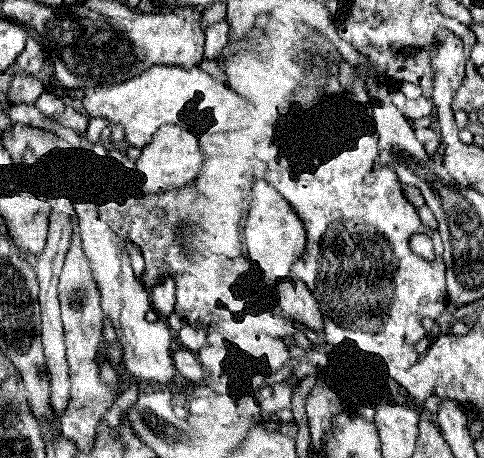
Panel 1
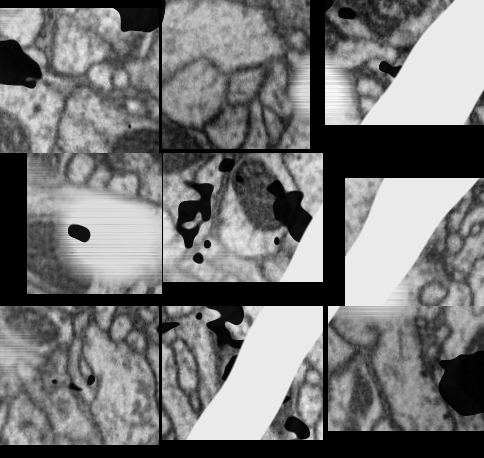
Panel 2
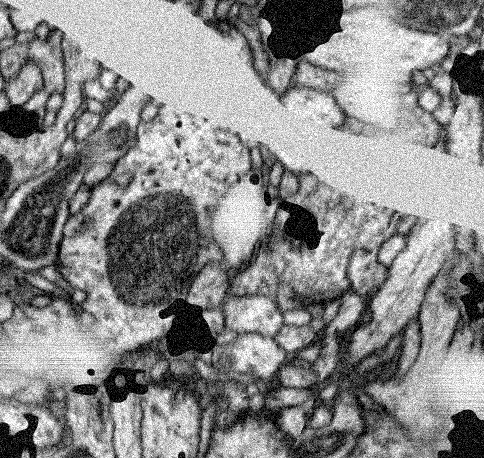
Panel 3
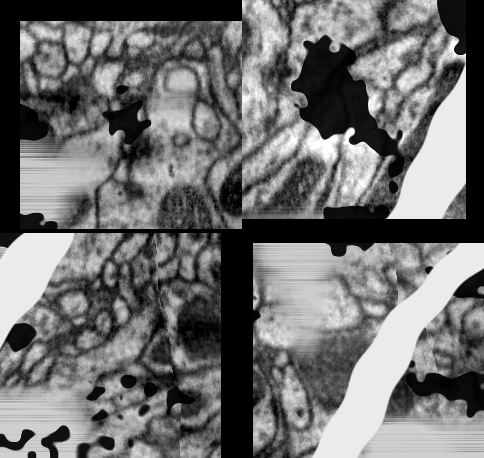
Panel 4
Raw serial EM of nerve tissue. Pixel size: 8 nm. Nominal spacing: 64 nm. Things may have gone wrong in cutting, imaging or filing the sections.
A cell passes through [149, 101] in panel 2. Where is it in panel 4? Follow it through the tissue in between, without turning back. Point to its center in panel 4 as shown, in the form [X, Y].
[381, 310]

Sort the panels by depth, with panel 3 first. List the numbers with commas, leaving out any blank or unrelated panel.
3, 1, 4, 2

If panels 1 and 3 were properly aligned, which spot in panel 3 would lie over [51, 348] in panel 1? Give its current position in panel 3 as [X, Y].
[464, 347]

